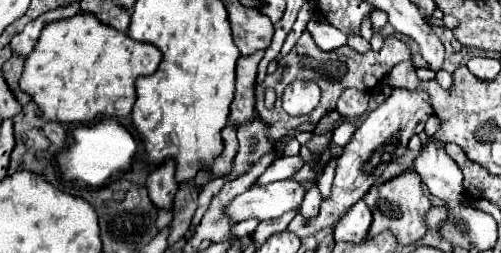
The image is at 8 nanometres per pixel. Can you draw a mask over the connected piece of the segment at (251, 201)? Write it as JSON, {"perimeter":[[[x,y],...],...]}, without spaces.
{"perimeter":[[[280,180],[270,184],[256,184],[244,194],[238,194],[224,210],[230,224],[256,218],[258,222],[278,218],[284,212],[298,208],[304,190],[294,180]]]}

